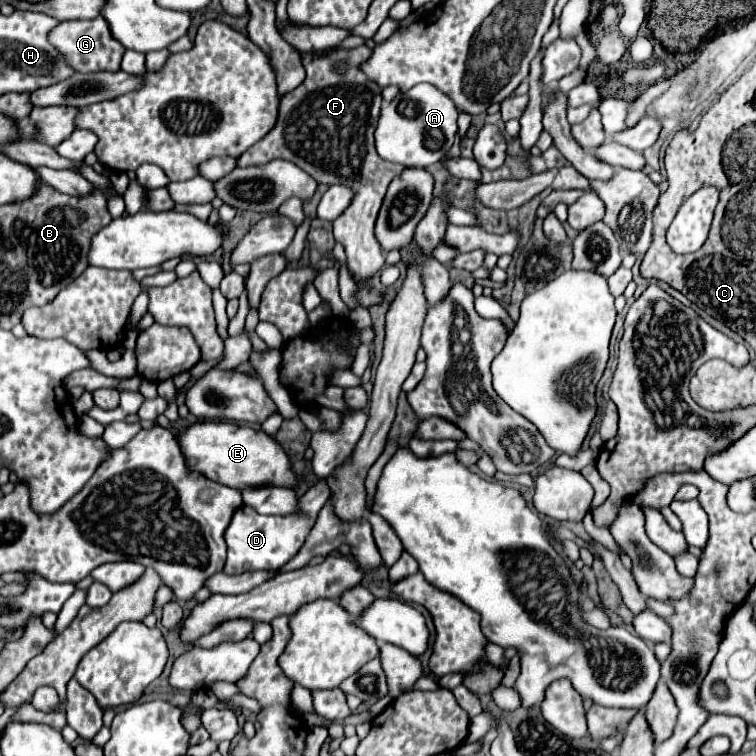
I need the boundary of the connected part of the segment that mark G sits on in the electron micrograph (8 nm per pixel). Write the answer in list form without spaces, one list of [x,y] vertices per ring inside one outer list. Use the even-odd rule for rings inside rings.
[[[104,18],[62,22],[50,32],[48,38],[50,38],[50,44],[56,46],[68,58],[68,62],[72,64],[72,68],[76,72],[100,72],[100,70],[116,72],[116,70],[120,70],[120,62],[122,62],[122,56],[124,56],[124,46],[120,46],[120,42],[116,42],[112,38]]]

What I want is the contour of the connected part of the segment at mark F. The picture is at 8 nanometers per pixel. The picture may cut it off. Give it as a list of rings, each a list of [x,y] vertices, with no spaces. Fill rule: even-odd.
[[[366,45],[351,50],[336,50],[316,58],[304,54],[306,80],[280,100],[278,122],[260,144],[238,158],[238,166],[256,166],[270,160],[288,160],[308,172],[318,184],[342,184],[354,190],[352,206],[334,220],[334,238],[344,246],[348,268],[356,278],[368,280],[384,266],[382,248],[374,236],[374,222],[390,180],[402,172],[400,164],[386,162],[374,148],[374,130],[380,116],[380,86],[368,82],[360,64],[372,56]],[[336,62],[346,64],[346,72],[336,72]]]

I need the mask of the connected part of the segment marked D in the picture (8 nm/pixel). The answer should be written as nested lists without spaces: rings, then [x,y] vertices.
[[[318,480],[316,486],[308,488],[298,498],[298,512],[286,516],[260,516],[250,506],[236,510],[224,538],[228,544],[228,560],[224,566],[226,574],[242,574],[248,570],[278,570],[292,560],[302,548],[308,532],[312,530],[320,508],[328,502],[328,486]]]

